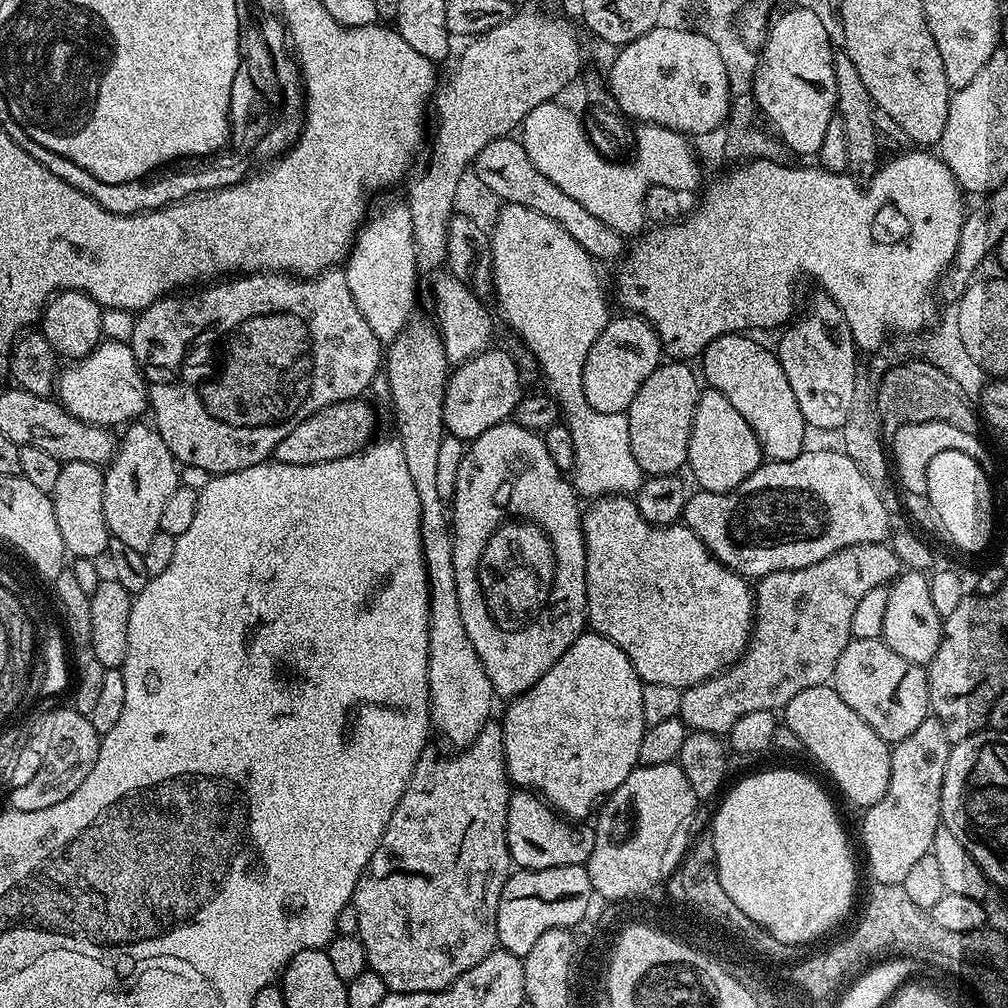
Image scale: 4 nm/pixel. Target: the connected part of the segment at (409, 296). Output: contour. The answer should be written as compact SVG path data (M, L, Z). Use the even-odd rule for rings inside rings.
M407 203L388 204L365 219L356 233L353 249L346 257L347 264L348 268L343 269L344 277L350 286L350 294L354 294L354 302L362 318L370 322L370 330L374 330L381 342L395 340L408 327L413 319L412 311L416 308L416 243L412 240L412 219Z

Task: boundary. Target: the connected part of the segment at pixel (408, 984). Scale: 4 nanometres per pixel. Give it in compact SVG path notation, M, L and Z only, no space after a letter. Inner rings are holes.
M485 724L472 744L452 755L456 756L416 765L352 895L369 969L386 982L389 992L440 992L498 948L498 902L514 868L506 842L510 781L504 765L503 727Z

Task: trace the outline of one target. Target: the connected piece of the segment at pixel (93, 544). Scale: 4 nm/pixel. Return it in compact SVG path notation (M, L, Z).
M90 462L61 464L58 483L50 493L54 506L54 518L62 534L64 551L69 557L96 560L108 550L110 533L106 526L106 514L102 510L104 472L101 465Z

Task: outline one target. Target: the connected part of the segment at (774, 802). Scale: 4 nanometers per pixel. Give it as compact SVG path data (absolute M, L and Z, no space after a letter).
M772 768L769 772L756 772L745 775L732 789L727 789L728 797L720 804L716 817L712 820L710 835L714 842L714 850L718 854L718 871L721 875L722 890L736 899L736 905L744 908L747 916L754 917L754 922L759 922L766 930L776 932L780 940L795 940L798 944L805 938L819 937L824 928L836 928L849 915L852 908L852 895L856 892L856 864L852 861L852 848L848 845L848 836L836 817L836 808L832 805L830 797L824 793L824 788L816 780L811 780L804 772L795 772L792 768Z

